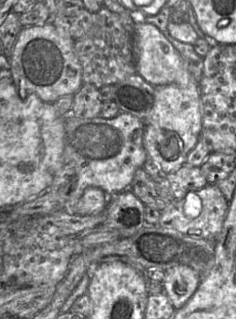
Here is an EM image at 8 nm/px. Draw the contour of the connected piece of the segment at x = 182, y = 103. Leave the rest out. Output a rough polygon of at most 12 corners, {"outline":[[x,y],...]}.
{"outline":[[199,83],[155,86],[143,145],[163,175],[201,135]]}

